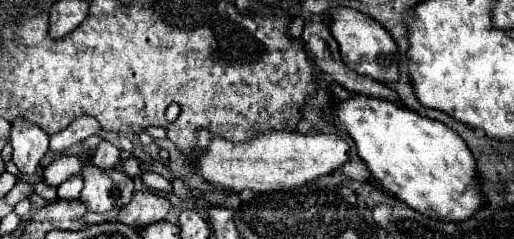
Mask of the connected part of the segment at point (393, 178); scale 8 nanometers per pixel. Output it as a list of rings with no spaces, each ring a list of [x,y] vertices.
[[[368,95],[336,101],[324,115],[326,121],[332,121],[354,139],[356,151],[370,169],[374,181],[412,209],[446,221],[462,221],[462,217],[470,217],[470,213],[478,209],[474,157],[450,127],[420,117],[398,103]]]

